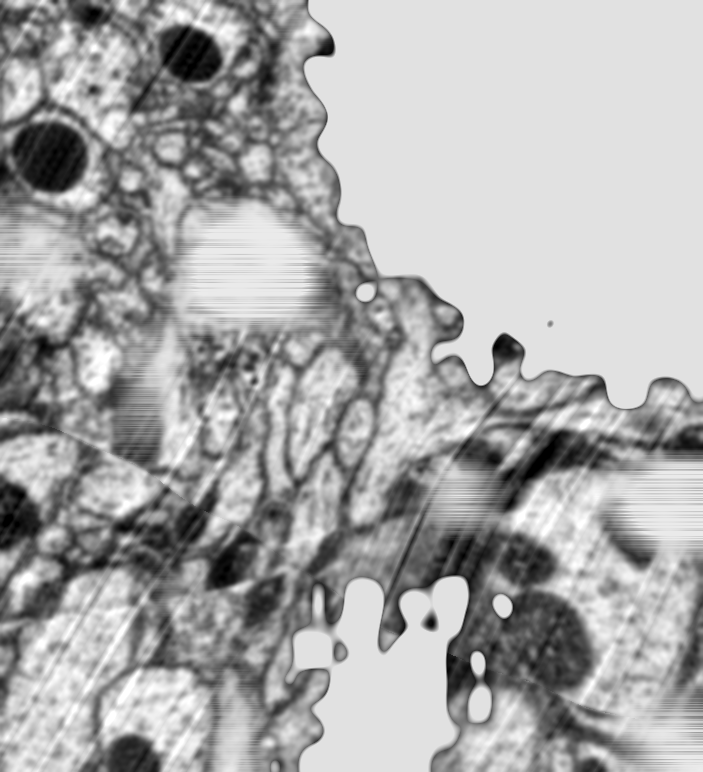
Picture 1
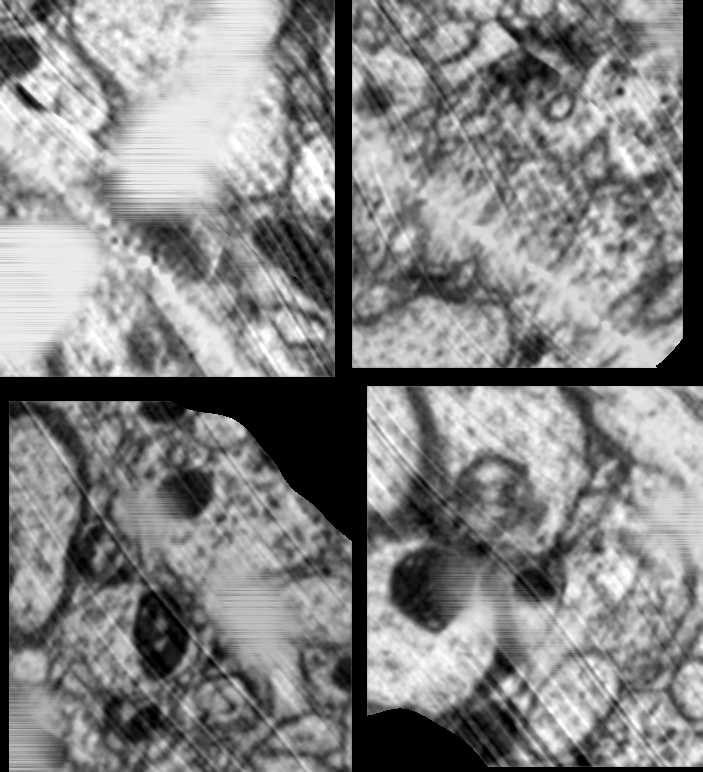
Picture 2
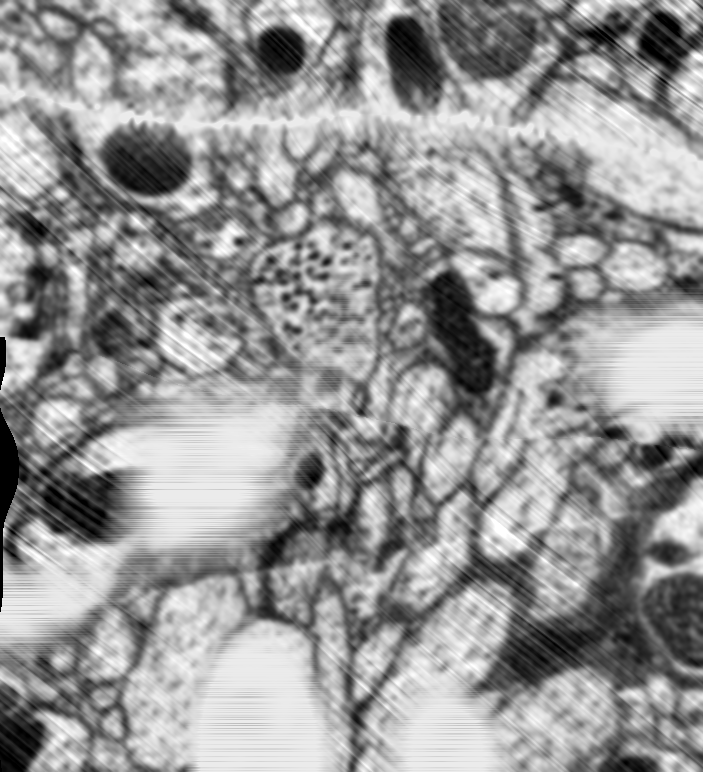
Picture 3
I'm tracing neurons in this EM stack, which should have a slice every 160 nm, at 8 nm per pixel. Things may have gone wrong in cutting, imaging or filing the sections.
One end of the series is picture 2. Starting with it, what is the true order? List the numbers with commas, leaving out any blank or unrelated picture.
2, 1, 3

